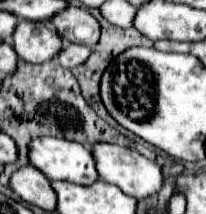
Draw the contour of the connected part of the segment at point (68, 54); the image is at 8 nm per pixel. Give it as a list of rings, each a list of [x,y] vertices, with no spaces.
[[[68,44],[60,50],[58,54],[58,64],[64,66],[64,68],[74,68],[78,64],[82,64],[88,56],[90,56],[90,50],[88,46],[82,46],[82,44]]]

